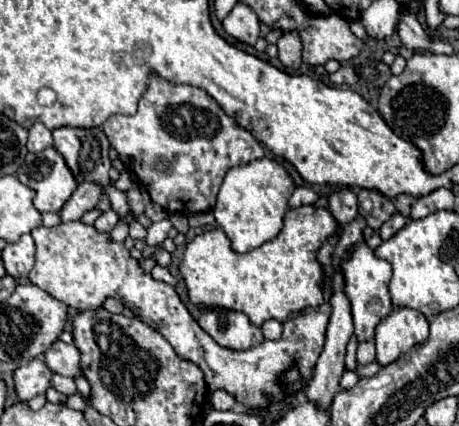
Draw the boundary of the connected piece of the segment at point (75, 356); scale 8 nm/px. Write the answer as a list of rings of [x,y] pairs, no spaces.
[[[56,340],[56,344],[52,344],[52,348],[44,354],[46,356],[46,366],[62,376],[82,376],[80,370],[80,352],[74,344],[66,344],[62,340]]]

